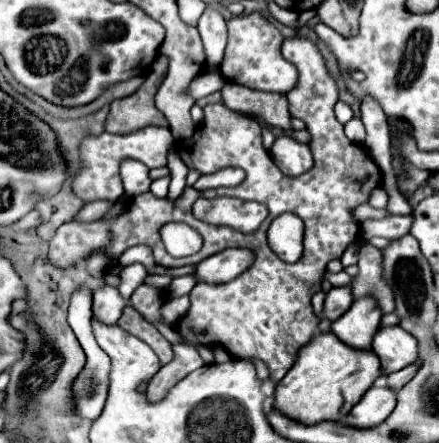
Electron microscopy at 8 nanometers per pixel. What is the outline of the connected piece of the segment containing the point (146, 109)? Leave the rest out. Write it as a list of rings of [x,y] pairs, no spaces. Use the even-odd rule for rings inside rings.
[[[158,56],[152,64],[146,82],[130,98],[122,98],[110,104],[106,116],[106,130],[112,134],[126,134],[146,126],[160,126],[160,112],[156,110],[154,96],[160,86],[160,64],[166,64],[166,58]]]

